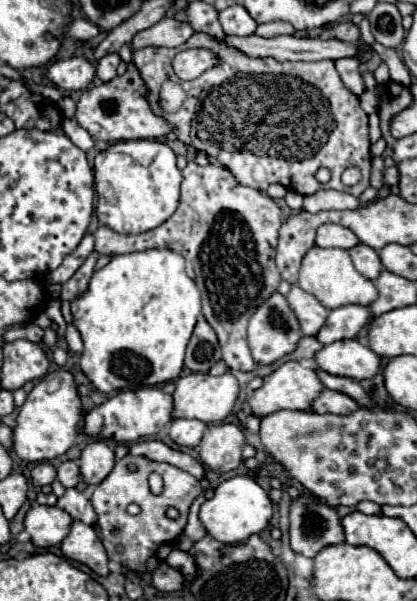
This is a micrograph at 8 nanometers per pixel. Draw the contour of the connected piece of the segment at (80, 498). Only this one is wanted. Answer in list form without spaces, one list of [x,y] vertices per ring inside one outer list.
[[[77,488],[65,490],[65,494],[59,498],[57,506],[61,510],[65,510],[73,520],[81,520],[83,524],[89,524],[89,526],[93,526],[97,522],[91,502]]]

